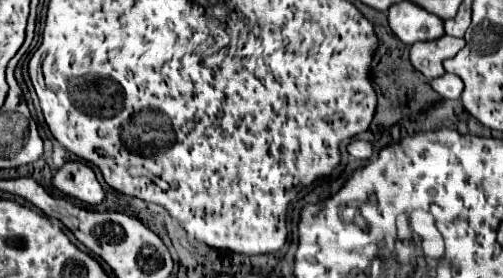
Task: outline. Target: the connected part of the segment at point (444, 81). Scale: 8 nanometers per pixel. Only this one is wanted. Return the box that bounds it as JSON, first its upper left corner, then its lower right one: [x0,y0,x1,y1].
[431,73,463,99]

